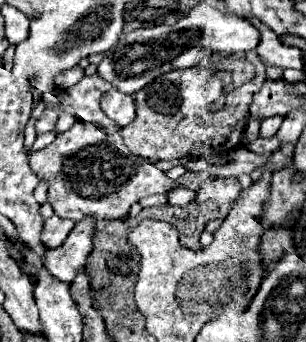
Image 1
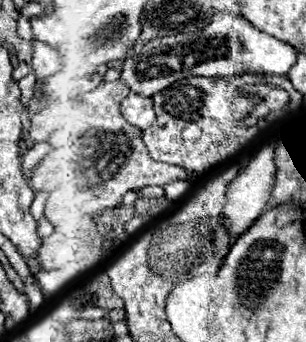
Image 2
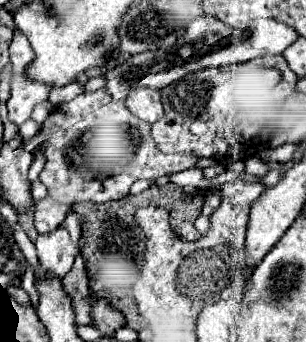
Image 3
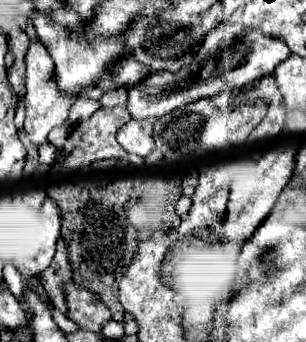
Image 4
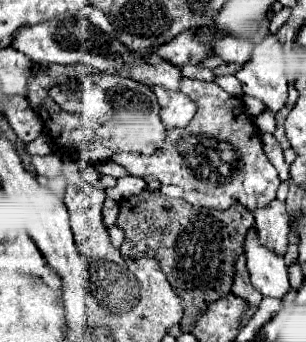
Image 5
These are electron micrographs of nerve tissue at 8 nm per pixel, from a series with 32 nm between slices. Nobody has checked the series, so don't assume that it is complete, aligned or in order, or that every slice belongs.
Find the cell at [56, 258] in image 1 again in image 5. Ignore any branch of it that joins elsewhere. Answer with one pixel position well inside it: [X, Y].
[267, 270]

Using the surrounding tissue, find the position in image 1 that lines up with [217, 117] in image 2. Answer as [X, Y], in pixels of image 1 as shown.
[193, 106]

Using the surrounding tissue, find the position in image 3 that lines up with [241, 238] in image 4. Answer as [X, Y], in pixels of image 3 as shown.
[259, 255]

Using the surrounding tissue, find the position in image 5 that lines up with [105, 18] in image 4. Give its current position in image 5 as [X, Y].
[203, 5]

